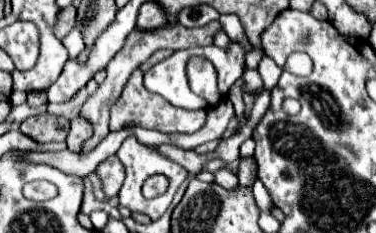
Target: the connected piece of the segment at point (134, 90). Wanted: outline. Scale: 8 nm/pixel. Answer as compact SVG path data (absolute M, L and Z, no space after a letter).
M135 69L121 93L121 97L113 103L113 107L109 109L111 113L111 131L119 131L123 129L125 123L135 123L139 127L145 129L155 129L155 131L163 131L163 133L195 133L205 125L205 111L185 111L179 107L173 107L169 101L165 101L161 95L149 93L143 87L143 71Z

